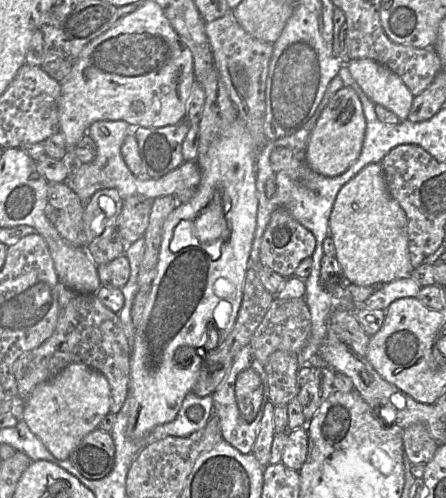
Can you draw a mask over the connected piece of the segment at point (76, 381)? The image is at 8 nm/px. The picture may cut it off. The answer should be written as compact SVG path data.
M71 363L54 378L39 384L32 391L24 402L22 420L55 458L66 460L79 442L95 430L109 412L110 388L106 377L83 363Z

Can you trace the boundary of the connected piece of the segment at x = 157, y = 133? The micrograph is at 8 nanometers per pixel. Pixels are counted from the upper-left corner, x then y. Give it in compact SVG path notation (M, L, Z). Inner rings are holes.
M186 118L165 127L133 127L133 134L149 178L160 178L185 162L182 144L190 127Z

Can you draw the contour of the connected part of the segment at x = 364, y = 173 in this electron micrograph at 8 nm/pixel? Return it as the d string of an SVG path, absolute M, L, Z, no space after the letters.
M380 163L368 164L363 169L361 169L354 177L352 177L346 184L344 184L339 190L329 218L329 235L334 241L336 249L335 258L338 260L343 270L347 283L359 286L380 286L393 280L407 277L412 273L413 267L410 262L408 250L408 219L403 208L391 196L386 185L383 168Z

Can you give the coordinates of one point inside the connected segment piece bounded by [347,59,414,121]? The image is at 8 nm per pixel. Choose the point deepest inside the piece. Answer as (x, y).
(382, 86)

